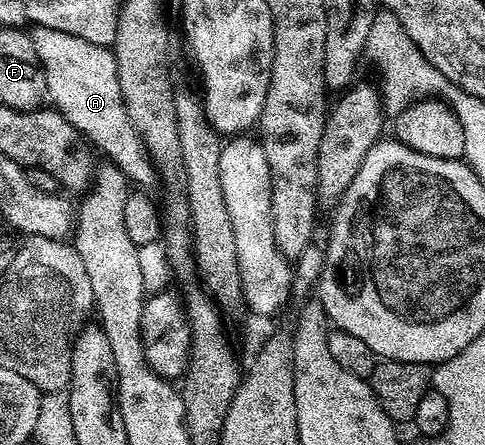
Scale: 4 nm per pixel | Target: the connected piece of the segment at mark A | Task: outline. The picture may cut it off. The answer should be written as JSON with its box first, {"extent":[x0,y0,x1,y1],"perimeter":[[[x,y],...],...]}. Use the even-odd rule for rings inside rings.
{"extent":[31,25,155,187],"perimeter":[[[42,25],[32,30],[31,36],[35,55],[39,55],[45,72],[45,92],[52,108],[62,113],[67,123],[75,126],[86,142],[103,149],[134,186],[149,187],[145,185],[155,181],[155,170],[149,160],[149,152],[127,115],[112,48],[87,43],[87,39]]]}

